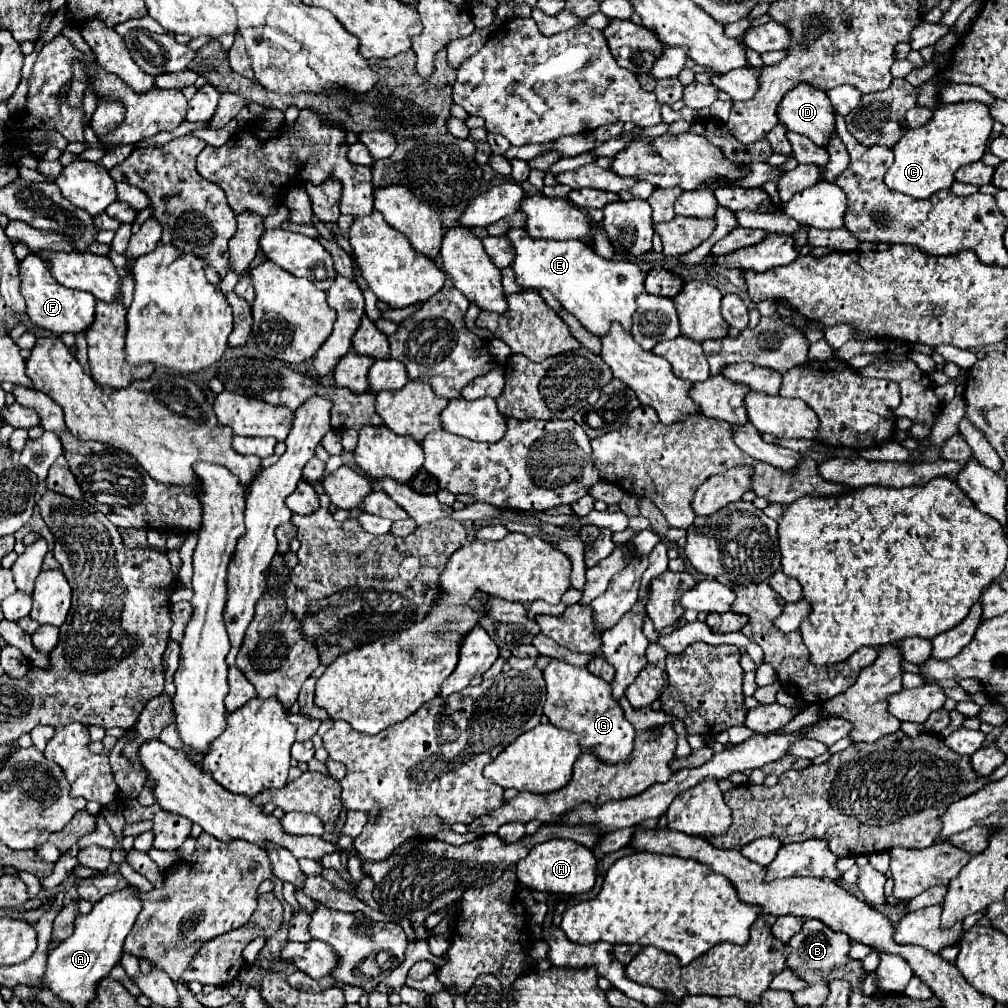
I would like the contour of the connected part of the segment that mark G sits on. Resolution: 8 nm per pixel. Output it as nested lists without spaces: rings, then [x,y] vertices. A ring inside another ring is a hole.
[[[549,658],[543,678],[547,684],[545,716],[551,724],[579,734],[581,746],[593,748],[603,762],[623,762],[631,754],[635,730],[625,718],[619,702],[611,698],[609,682],[595,678],[595,674],[591,674],[585,666],[571,666],[557,658]]]

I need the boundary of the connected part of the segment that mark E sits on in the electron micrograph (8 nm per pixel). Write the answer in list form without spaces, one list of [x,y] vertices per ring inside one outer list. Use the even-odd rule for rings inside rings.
[[[511,228],[505,232],[507,240],[513,244],[515,258],[509,268],[501,270],[503,288],[507,294],[521,292],[521,290],[539,290],[543,300],[557,312],[557,308],[565,308],[569,314],[579,318],[579,322],[597,336],[607,334],[609,324],[613,320],[621,322],[625,330],[631,328],[631,314],[635,312],[635,296],[643,292],[641,270],[633,262],[619,262],[619,260],[605,260],[595,250],[579,240],[535,240],[525,230]],[[515,282],[521,286],[517,286]],[[559,302],[561,306],[559,306]]]

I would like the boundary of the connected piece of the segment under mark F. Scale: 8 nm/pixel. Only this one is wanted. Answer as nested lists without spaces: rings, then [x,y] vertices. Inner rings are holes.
[[[27,254],[19,262],[19,278],[21,278],[21,294],[27,304],[27,316],[33,324],[39,328],[51,330],[55,334],[71,332],[77,334],[81,330],[87,330],[87,326],[93,322],[95,316],[95,296],[81,292],[81,290],[71,290],[55,282],[55,276],[51,274],[49,262],[43,260],[37,254]]]

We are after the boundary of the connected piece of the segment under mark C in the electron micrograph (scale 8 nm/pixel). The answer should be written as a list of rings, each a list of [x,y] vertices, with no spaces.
[[[963,102],[963,104],[941,104],[929,124],[921,128],[911,128],[895,144],[893,166],[885,174],[885,184],[891,190],[913,198],[929,198],[935,192],[949,190],[955,182],[955,172],[965,166],[981,160],[985,154],[989,136],[993,130],[993,120],[989,118],[989,106],[981,102]]]

